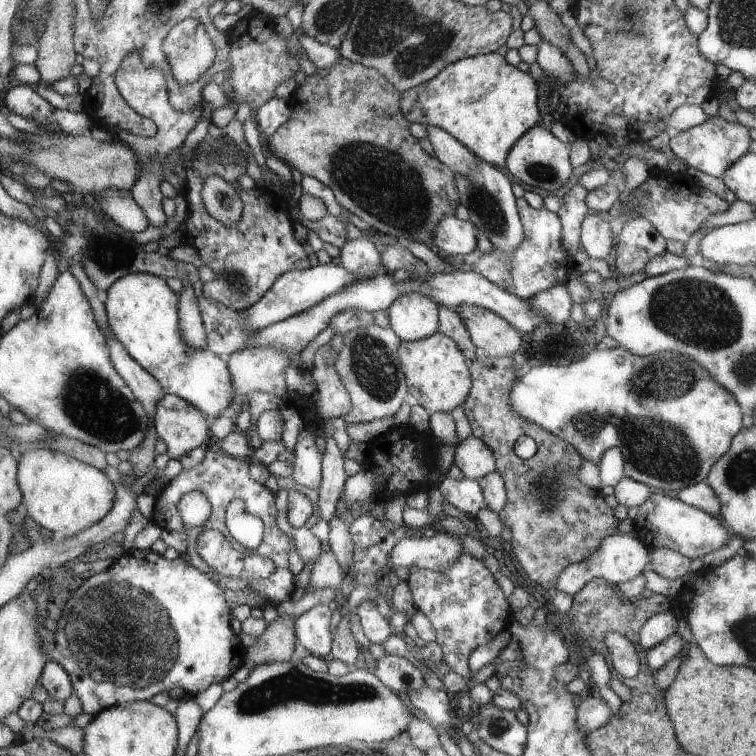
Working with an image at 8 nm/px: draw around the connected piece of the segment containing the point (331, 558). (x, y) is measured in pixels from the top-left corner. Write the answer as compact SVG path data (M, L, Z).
M332 551L320 553L320 556L313 564L309 582L310 588L306 588L306 592L324 588L331 588L335 592L340 589L346 589L346 572L342 569Z

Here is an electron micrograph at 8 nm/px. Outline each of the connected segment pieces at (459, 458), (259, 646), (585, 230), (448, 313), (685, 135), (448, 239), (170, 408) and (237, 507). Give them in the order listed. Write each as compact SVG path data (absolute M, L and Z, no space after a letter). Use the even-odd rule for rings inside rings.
M470 436L459 442L454 454L454 464L466 479L478 480L496 471L494 453L480 438Z
M278 615L271 624L267 624L266 630L256 638L255 643L246 649L243 664L262 666L268 662L288 662L296 658L294 646L294 624L296 617L290 615Z
M588 215L581 224L580 244L590 258L604 260L614 246L614 233L604 215Z
M439 304L439 316L439 331L452 337L452 340L455 340L456 344L459 345L466 354L468 362L474 362L480 351L474 346L474 343L466 330L466 326L462 324L462 320L460 320L458 313L454 309L448 308L448 306Z
M710 116L706 122L698 124L685 131L680 131L676 136L670 138L672 152L686 164L696 170L701 170L710 176L722 178L724 172L736 162L741 156L748 153L752 143L750 130L738 123L731 123L723 116Z
M444 216L431 242L437 252L450 256L467 255L477 249L477 226L455 216Z
M166 393L156 402L156 414L154 414L154 432L158 438L167 446L167 453L170 459L179 459L187 455L191 450L198 447L207 447L212 443L209 434L209 419L204 412L188 404L186 399L176 394Z
M243 499L233 500L230 506L227 507L226 512L226 523L227 528L230 530L228 532L229 538L237 545L240 546L241 549L247 549L251 552L255 552L256 549L260 546L260 543L263 539L263 534L265 531L265 523L264 520L261 519L258 515L254 514L251 510L251 504Z

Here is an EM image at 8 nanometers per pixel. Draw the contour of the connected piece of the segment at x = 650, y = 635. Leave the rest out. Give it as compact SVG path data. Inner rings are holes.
M672 611L651 616L639 632L640 648L651 651L664 640L677 636L678 619Z

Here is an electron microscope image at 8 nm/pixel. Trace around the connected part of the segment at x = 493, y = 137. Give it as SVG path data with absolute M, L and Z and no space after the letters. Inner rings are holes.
M492 53L458 60L443 68L434 79L404 91L401 108L410 122L446 130L478 159L504 170L512 147L538 124L538 118L542 114L538 100L540 100L540 90L530 73L520 72L518 68L510 66L504 54Z

